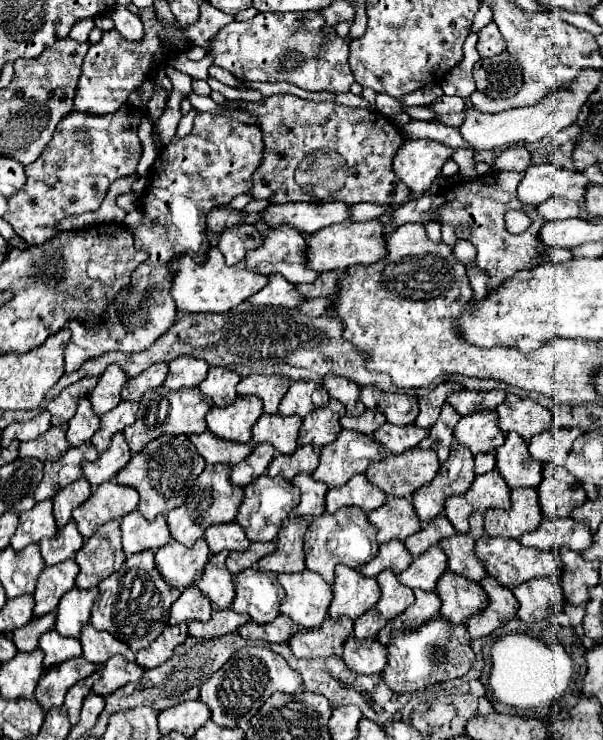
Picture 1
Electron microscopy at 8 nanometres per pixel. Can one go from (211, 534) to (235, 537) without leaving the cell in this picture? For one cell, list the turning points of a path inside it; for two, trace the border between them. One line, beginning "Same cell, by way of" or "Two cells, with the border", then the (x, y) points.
Same cell, by way of (224, 530)

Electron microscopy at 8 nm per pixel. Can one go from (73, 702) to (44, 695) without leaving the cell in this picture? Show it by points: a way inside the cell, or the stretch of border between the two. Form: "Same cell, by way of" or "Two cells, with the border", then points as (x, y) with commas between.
Two cells, with the border (63, 707), (67, 692), (73, 686), (75, 686), (75, 684), (81, 683), (81, 680), (85, 680), (85, 678), (91, 676), (93, 672), (100, 670)

